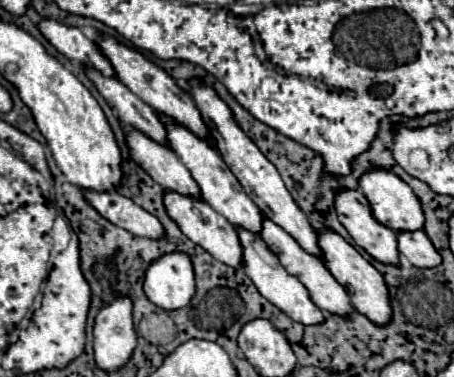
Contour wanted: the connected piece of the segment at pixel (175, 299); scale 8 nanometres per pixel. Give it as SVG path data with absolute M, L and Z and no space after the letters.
M168 253L146 271L144 293L164 311L186 307L194 297L194 289L194 269L186 253Z

